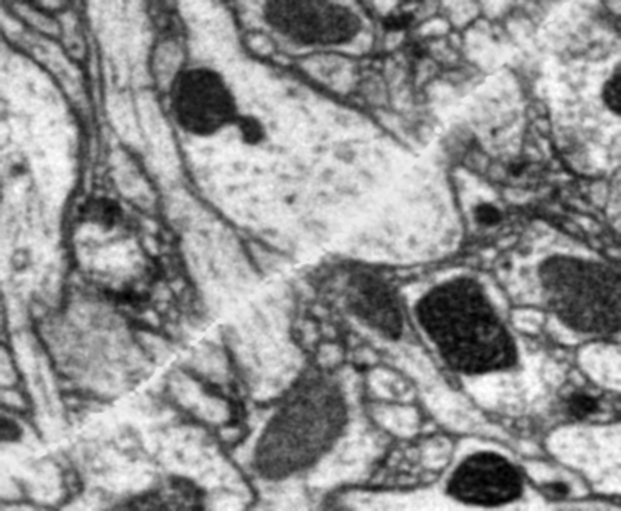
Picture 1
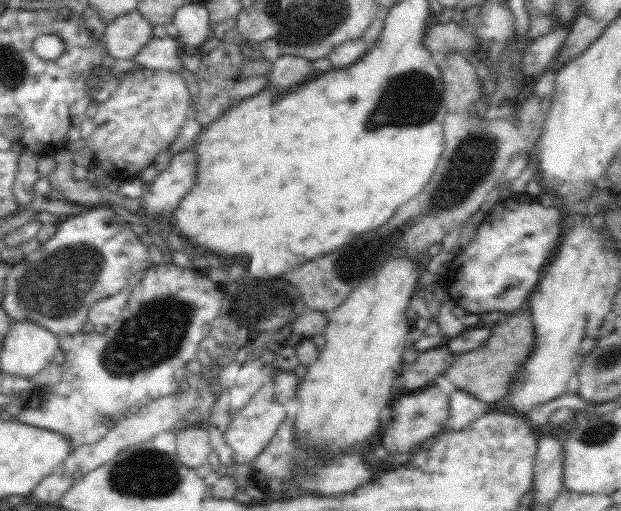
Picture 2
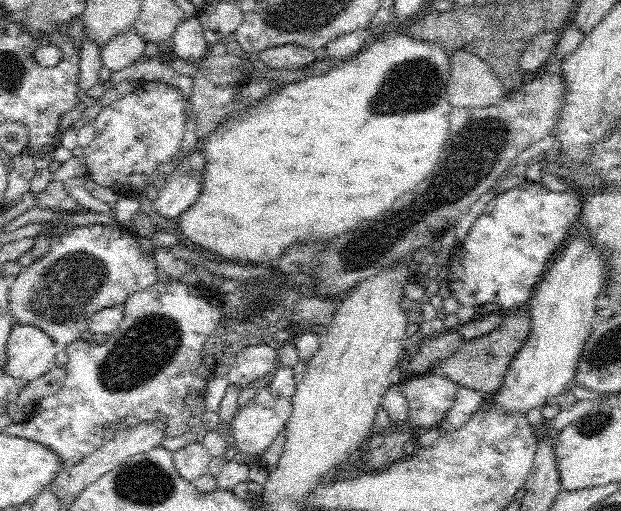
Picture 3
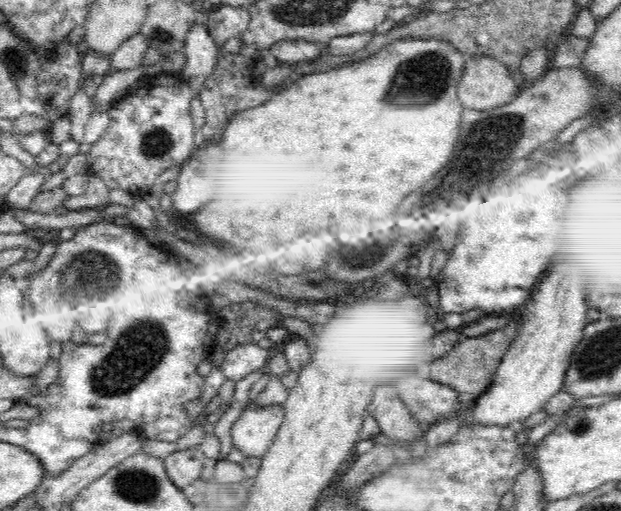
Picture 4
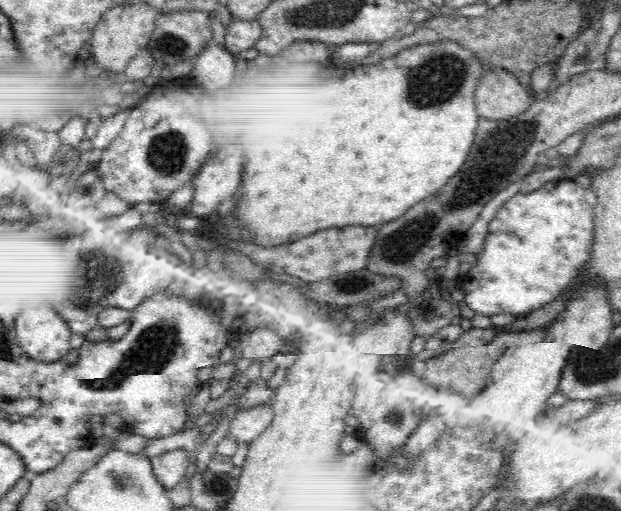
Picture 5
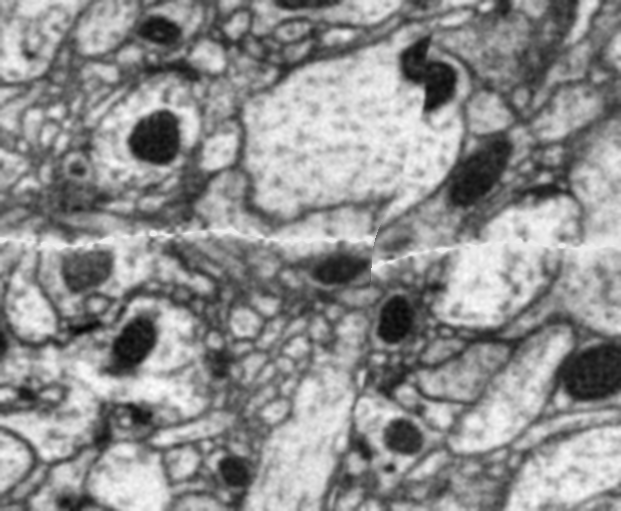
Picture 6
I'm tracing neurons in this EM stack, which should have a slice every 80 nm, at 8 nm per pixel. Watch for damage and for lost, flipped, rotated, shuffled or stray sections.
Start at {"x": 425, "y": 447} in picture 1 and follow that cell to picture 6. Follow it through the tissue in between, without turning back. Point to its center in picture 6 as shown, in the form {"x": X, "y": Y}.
{"x": 182, "y": 463}

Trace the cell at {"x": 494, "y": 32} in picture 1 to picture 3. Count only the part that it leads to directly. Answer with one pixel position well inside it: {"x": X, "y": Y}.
{"x": 122, "y": 51}

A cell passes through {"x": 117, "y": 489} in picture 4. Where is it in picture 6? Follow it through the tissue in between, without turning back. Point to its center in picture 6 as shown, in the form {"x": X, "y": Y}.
{"x": 126, "y": 477}

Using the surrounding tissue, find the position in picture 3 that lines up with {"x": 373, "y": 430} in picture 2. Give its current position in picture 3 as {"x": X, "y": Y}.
{"x": 375, "y": 420}

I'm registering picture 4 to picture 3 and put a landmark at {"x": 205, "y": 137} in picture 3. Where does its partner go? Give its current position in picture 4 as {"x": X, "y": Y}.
{"x": 214, "y": 134}

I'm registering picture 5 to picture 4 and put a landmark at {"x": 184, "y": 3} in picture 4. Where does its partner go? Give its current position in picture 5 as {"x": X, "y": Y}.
{"x": 196, "y": 9}

